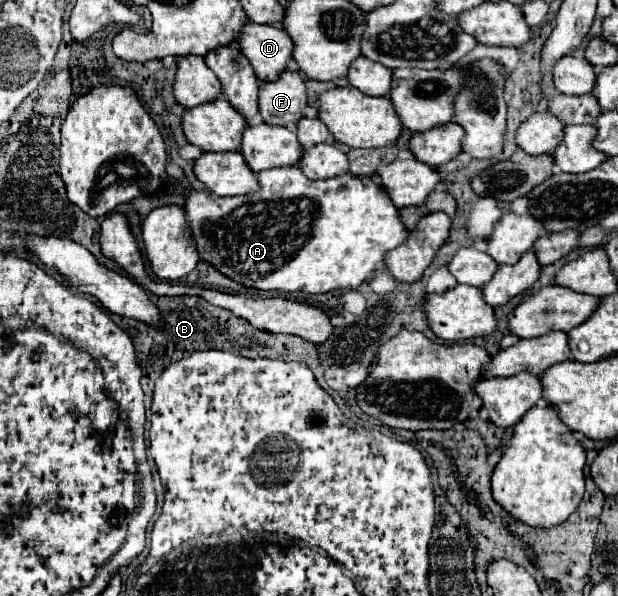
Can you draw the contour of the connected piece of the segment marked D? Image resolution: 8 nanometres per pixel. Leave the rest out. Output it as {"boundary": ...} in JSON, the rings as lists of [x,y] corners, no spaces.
{"boundary":[[[248,24],[238,44],[260,82],[274,82],[286,70],[288,62],[294,60],[294,42],[284,28]]]}

